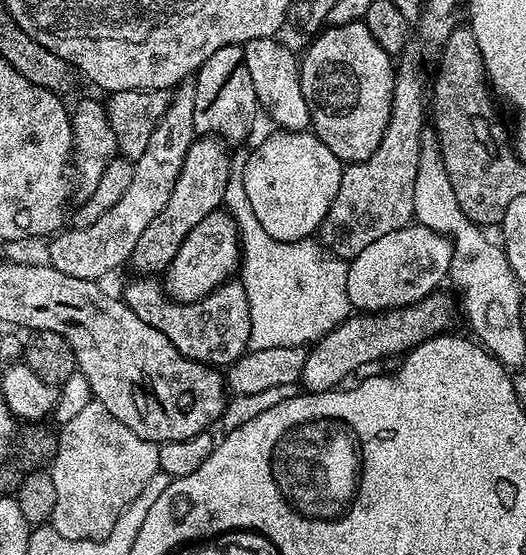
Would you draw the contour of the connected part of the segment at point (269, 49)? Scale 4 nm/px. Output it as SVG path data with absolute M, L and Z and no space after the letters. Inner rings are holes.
M277 37L250 39L243 47L243 57L249 67L250 76L254 78L257 103L268 112L277 123L276 126L285 132L303 132L311 125L310 106L302 94L300 85L300 60L298 56Z

